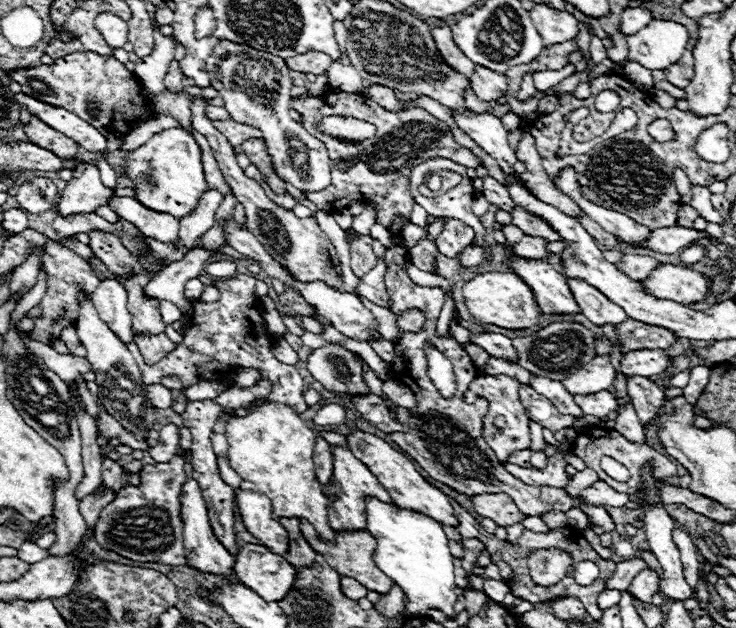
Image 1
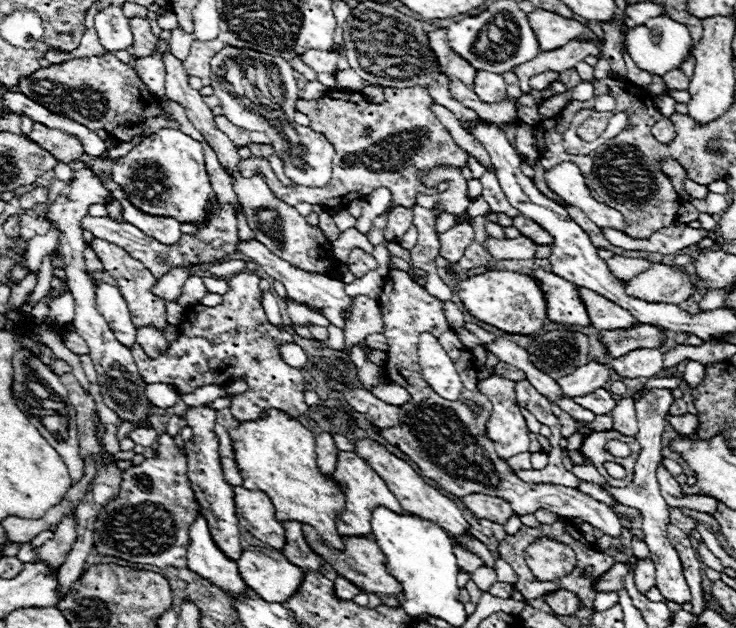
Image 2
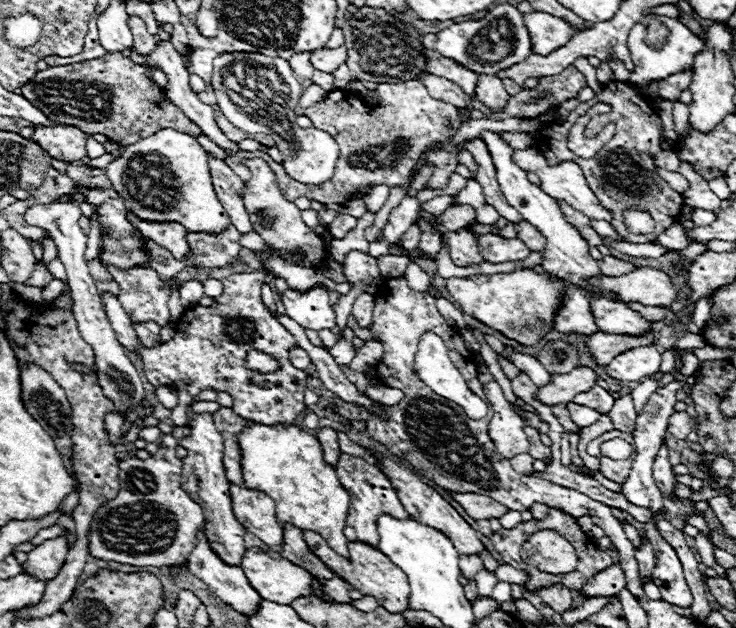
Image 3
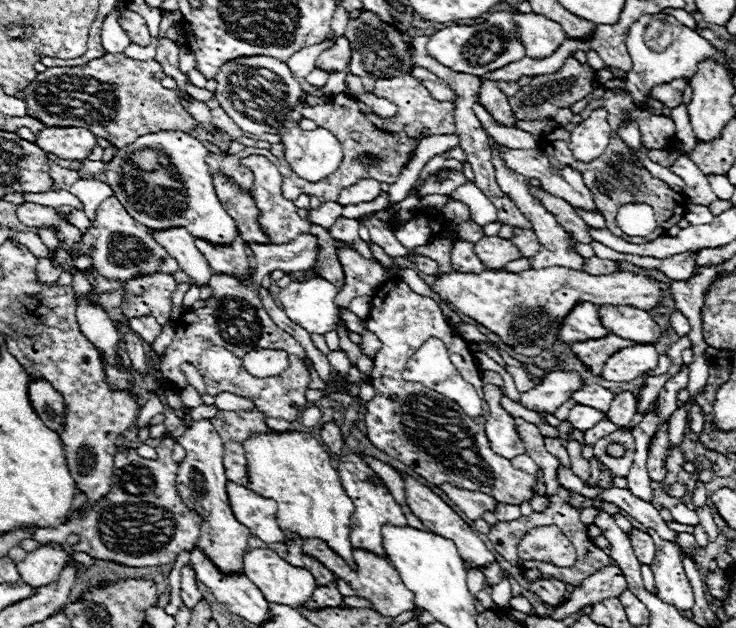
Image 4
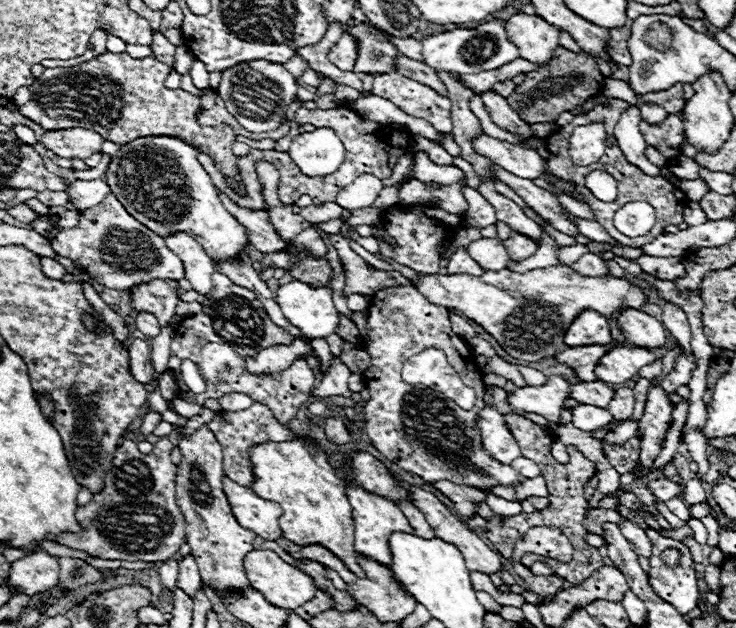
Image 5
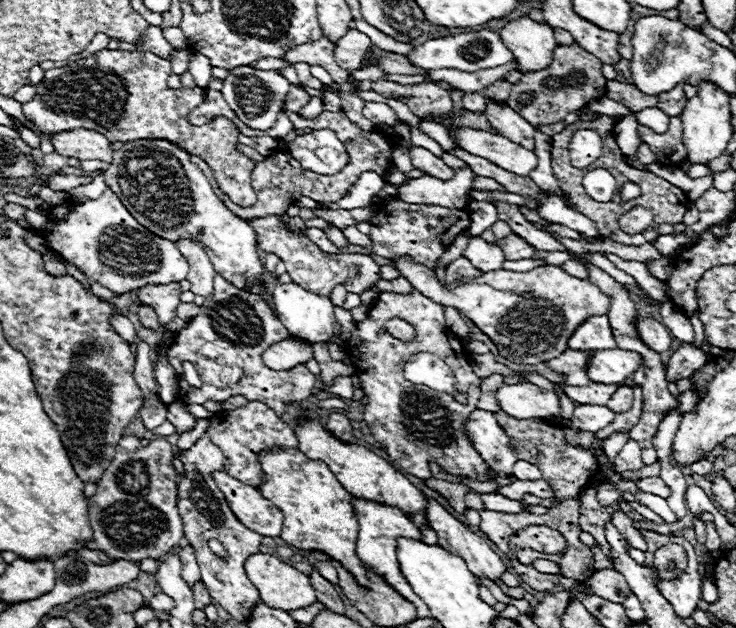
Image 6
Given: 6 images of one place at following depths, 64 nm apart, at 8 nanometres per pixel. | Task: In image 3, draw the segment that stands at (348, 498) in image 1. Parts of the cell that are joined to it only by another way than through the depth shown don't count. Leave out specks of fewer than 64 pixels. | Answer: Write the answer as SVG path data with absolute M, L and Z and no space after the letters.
M340 454L338 462L336 462L336 474L338 474L338 480L344 486L344 490L352 496L350 498L350 512L348 512L346 528L344 528L346 538L350 542L364 542L364 544L378 548L378 542L380 542L378 540L378 528L376 528L378 516L390 514L392 518L404 520L404 518L408 518L408 512L400 504L396 492L390 486L390 482L386 480L386 476L378 468L366 464L362 458L350 456L350 454Z

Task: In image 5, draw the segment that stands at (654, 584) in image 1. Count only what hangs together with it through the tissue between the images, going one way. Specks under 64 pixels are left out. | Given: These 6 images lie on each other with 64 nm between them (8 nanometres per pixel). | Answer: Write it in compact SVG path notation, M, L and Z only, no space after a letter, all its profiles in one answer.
M624 518L622 522L618 522L618 526L620 526L620 530L624 532L624 538L628 538L628 540L630 540L632 550L634 550L636 554L640 554L640 556L650 558L652 544L650 544L650 540L646 538L646 532L644 532L640 526L636 526L634 522L626 520L626 518Z

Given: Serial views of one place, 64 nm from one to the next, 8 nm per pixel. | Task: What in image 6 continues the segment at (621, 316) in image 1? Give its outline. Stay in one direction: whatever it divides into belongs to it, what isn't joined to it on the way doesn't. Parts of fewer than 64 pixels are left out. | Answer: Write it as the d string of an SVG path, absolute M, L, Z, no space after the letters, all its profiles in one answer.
M638 316L638 332L640 332L642 342L656 352L666 352L672 346L672 336L670 336L668 328L652 318Z

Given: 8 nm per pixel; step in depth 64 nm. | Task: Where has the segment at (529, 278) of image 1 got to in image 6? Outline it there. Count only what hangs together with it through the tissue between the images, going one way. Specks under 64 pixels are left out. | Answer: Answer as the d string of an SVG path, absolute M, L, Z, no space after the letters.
M592 316L586 320L568 340L570 348L578 350L604 350L618 348L612 336L612 328L608 324L608 316Z

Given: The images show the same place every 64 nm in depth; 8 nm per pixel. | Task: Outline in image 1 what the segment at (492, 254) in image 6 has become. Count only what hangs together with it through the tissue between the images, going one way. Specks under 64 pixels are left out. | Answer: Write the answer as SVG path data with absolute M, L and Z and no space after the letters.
M524 236L524 240L516 242L516 244L508 244L512 248L512 252L520 258L546 258L548 252L546 252L546 240L540 240L540 238L534 238L534 236Z

